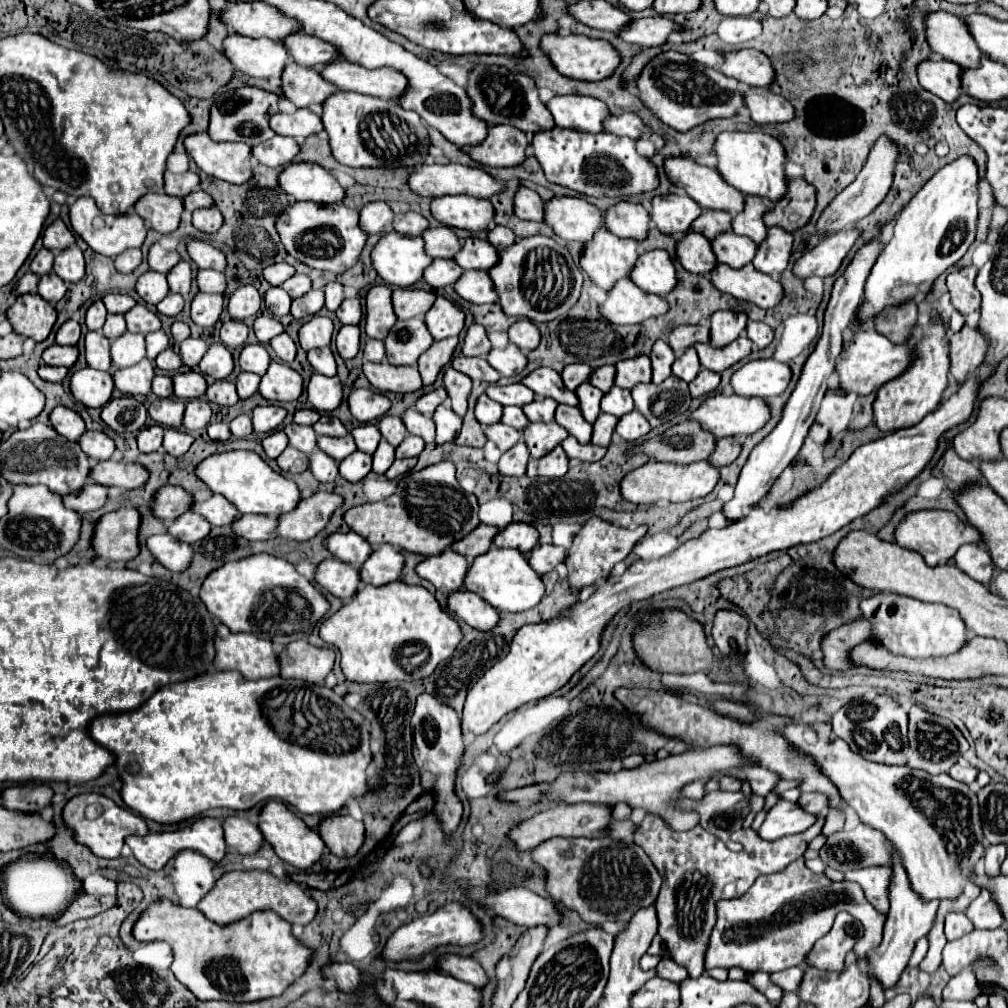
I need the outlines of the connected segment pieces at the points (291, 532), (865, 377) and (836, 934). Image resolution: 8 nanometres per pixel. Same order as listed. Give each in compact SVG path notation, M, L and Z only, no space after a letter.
M316 492L310 498L302 498L296 510L278 518L276 536L290 540L308 540L316 536L328 522L330 514L342 504L342 496L334 492Z
M874 328L860 330L856 334L846 334L840 358L836 362L836 372L840 378L840 390L856 392L858 396L868 396L884 382L902 374L912 360L912 346L900 344L894 346L886 336L878 334Z
M839 912L832 930L810 950L806 964L812 964L820 970L842 970L844 956L854 948L858 938L862 938L862 930L861 923L856 922L848 912Z

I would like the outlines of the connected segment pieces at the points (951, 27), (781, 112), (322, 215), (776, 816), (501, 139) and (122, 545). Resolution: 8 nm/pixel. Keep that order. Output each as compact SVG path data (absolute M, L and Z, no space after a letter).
M926 12L924 14L926 42L932 52L942 54L942 58L960 64L962 68L978 66L982 56L974 38L968 34L964 22L948 12Z
M748 88L744 92L744 104L756 124L788 122L794 114L792 104L778 94L772 94L768 88Z
M290 202L276 222L280 242L286 252L310 268L344 272L352 268L366 244L366 232L358 226L358 212L346 208L342 202L316 204L316 202Z
M778 802L774 808L768 810L766 820L756 830L760 838L764 840L778 840L788 834L804 832L808 826L812 826L816 816L804 812L796 802Z
M490 126L488 138L480 146L462 152L482 166L516 166L524 162L528 144L528 136L514 126Z
M118 510L104 514L92 532L92 548L98 558L126 562L138 554L136 532L140 524L138 510Z

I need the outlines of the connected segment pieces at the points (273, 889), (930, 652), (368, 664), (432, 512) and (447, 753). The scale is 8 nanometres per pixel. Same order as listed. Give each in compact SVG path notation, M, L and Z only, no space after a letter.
M234 870L222 874L222 878L214 884L214 888L200 900L198 910L210 918L212 922L218 922L220 926L226 926L230 922L236 922L256 910L274 910L290 924L308 924L316 916L316 900L308 896L302 886L284 882L276 878L272 872L266 870Z
M874 592L870 598L860 602L860 612L872 624L872 640L892 650L892 654L910 658L948 656L956 652L966 640L966 626L960 614L944 604L920 602L916 598L894 592Z
M396 580L384 586L360 586L352 600L322 620L320 638L340 650L340 668L346 680L368 684L430 676L456 650L462 632L426 588Z
M438 462L422 470L410 470L398 480L396 492L380 502L366 502L352 506L344 512L344 522L368 538L372 546L392 544L400 550L416 552L422 556L440 554L452 542L470 534L478 524L478 502L474 494L466 494L454 476L452 462Z
M422 692L416 700L414 714L410 718L412 726L412 738L414 738L414 760L422 776L422 786L424 790L434 790L436 794L436 804L434 812L438 820L442 822L444 832L456 830L460 816L462 816L462 802L454 794L454 780L456 780L456 768L460 766L464 742L462 742L462 732L460 732L460 718L454 712L454 708L444 702L440 702L434 694Z

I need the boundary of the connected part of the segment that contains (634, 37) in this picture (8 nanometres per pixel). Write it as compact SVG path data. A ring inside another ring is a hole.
M656 16L656 18L640 18L640 20L632 20L630 26L624 26L624 30L620 30L620 34L616 34L618 38L622 38L624 42L630 44L638 44L642 48L650 48L650 46L662 46L668 38L670 32L680 30L674 22L670 22L664 16Z

